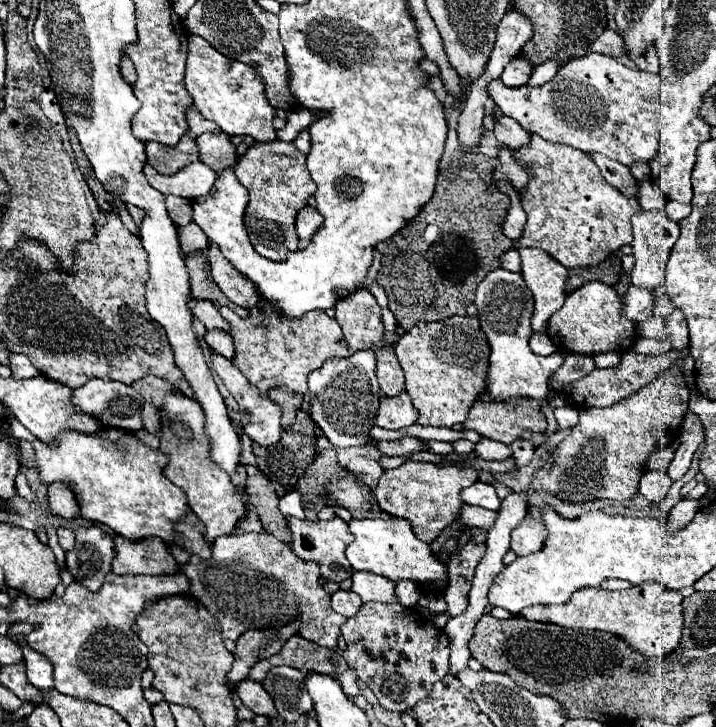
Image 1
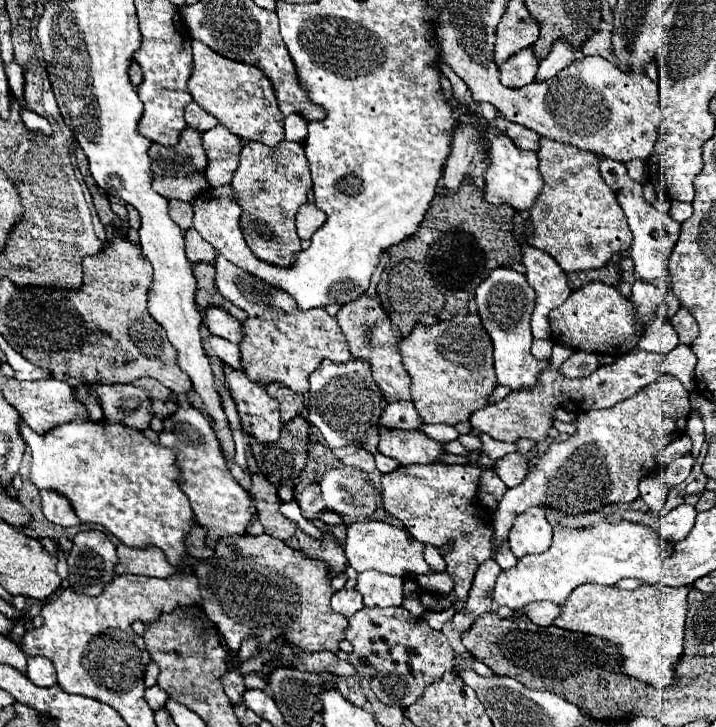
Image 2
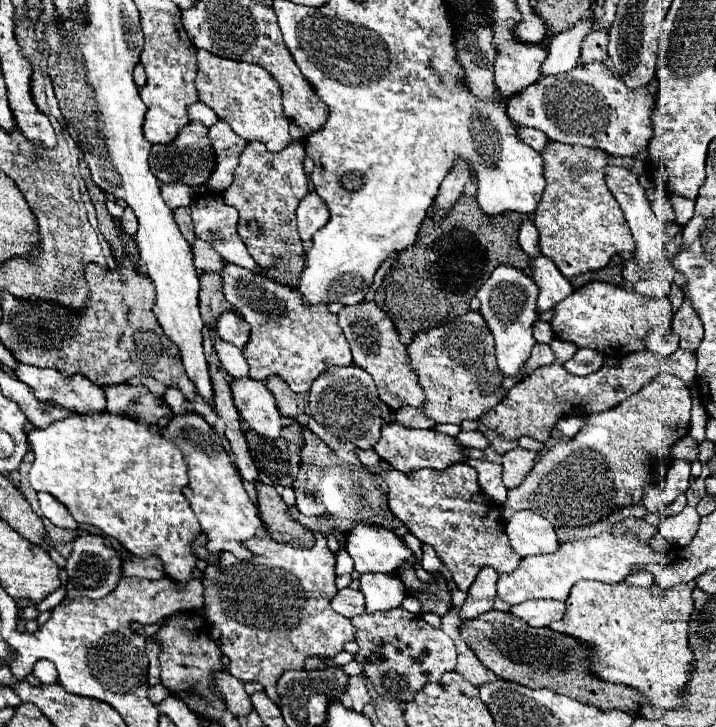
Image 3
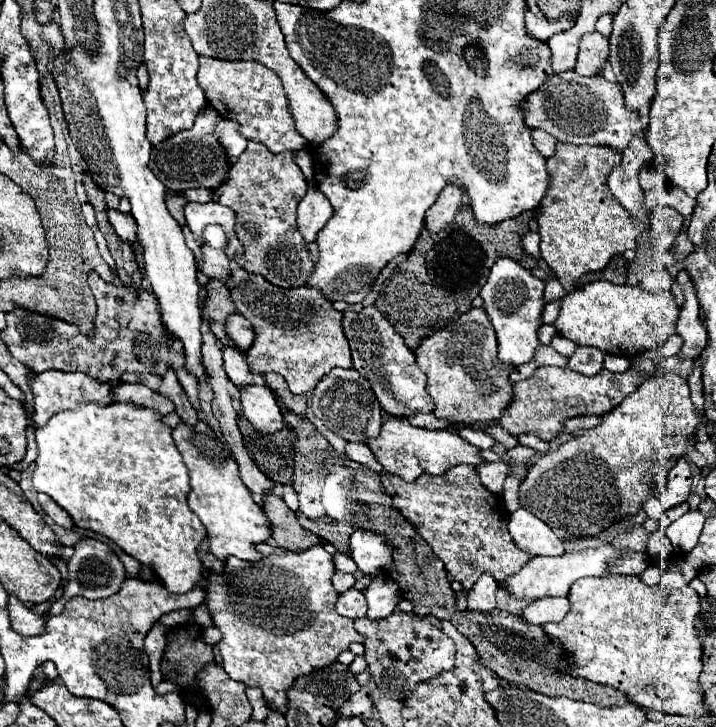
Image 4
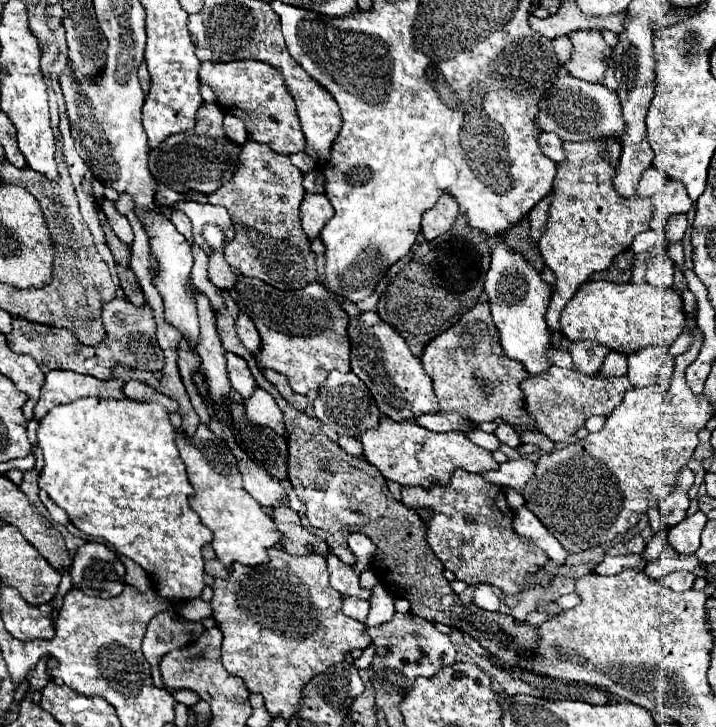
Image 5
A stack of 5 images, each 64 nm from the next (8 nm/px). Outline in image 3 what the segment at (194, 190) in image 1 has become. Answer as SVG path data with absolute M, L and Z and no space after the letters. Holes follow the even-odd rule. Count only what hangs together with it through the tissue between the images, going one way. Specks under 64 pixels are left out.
M170 182L170 184L162 184L160 186L160 194L164 198L164 202L170 206L170 208L176 208L176 206L190 206L196 192L194 192L194 186L188 186L188 184L180 184L180 182Z

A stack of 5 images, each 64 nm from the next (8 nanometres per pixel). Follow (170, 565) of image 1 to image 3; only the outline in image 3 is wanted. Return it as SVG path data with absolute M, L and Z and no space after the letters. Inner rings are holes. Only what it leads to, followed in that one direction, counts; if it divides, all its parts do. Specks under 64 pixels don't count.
M122 556L122 574L124 576L136 576L136 578L148 578L148 580L160 580L166 576L164 566L160 564L158 556Z

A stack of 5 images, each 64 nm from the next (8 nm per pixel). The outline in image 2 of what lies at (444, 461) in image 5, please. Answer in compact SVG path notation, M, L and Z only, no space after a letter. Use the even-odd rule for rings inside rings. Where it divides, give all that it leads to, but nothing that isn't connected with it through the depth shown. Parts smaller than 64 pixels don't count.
M388 428L380 430L378 450L384 456L396 458L402 466L438 462L440 456L444 454L440 442L434 442L416 430L388 430Z

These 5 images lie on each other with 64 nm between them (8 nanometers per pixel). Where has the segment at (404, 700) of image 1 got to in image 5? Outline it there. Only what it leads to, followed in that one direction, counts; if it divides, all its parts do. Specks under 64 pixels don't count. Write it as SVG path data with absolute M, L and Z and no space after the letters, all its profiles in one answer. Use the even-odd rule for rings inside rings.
M394 614L394 618L388 624L382 624L380 628L368 628L368 636L372 638L372 646L376 648L372 670L376 672L376 678L380 680L382 688L386 692L396 692L400 696L406 696L408 690L412 690L412 684L418 676L434 676L440 668L454 664L456 648L450 642L450 638L434 628L432 622L414 616L414 614Z

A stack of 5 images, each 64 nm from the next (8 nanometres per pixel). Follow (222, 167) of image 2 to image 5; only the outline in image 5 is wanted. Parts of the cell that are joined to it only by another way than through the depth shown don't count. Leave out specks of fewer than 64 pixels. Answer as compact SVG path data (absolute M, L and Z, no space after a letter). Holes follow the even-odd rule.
M226 116L224 118L224 134L228 136L228 140L232 140L234 144L244 144L248 142L248 134L246 134L246 128L244 128L244 122L236 116Z

